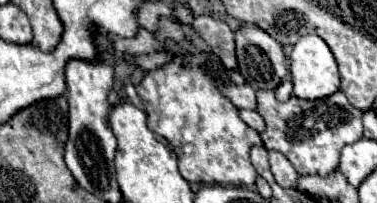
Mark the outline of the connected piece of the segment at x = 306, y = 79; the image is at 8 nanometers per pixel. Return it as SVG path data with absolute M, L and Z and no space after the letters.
M317 34L303 36L289 56L289 72L293 78L293 96L305 100L327 98L339 90L337 62Z

